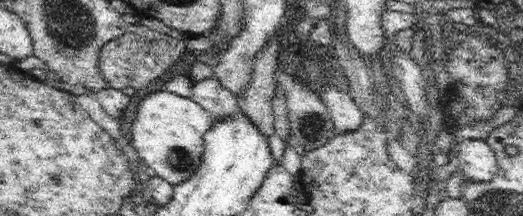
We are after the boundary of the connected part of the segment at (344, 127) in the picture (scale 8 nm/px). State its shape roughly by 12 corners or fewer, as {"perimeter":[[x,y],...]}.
{"perimeter":[[327,86],[322,100],[338,135],[362,128],[362,112],[344,91]]}

